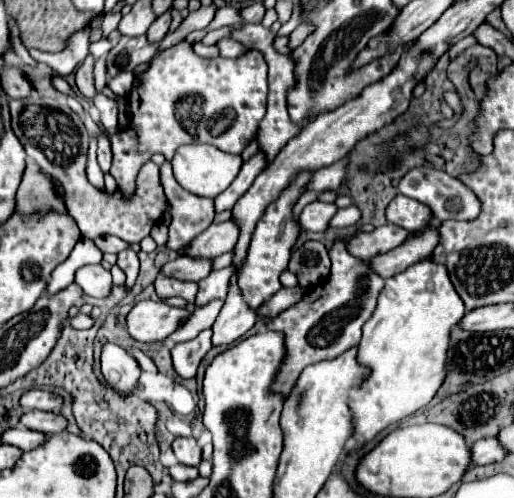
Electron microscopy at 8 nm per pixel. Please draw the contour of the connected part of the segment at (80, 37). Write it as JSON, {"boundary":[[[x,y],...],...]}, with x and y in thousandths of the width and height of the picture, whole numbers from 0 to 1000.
{"boundary":[[[177,56],[154,60],[146,72],[138,72],[138,88],[123,104],[80,104],[80,100],[60,100],[60,112],[72,112],[72,124],[88,124],[111,145],[115,153],[130,153],[146,145],[146,137],[165,120],[173,108],[173,76],[177,76]]]}

